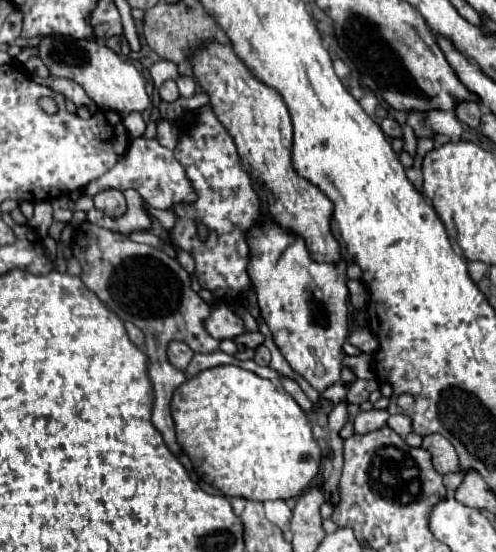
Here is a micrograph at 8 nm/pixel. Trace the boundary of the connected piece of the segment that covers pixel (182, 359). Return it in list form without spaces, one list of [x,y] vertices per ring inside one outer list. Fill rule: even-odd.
[[[171,341],[169,343],[169,347],[167,347],[167,359],[169,359],[169,363],[175,369],[183,371],[189,365],[191,357],[193,357],[193,351],[189,349],[189,345],[185,345],[181,341]]]

